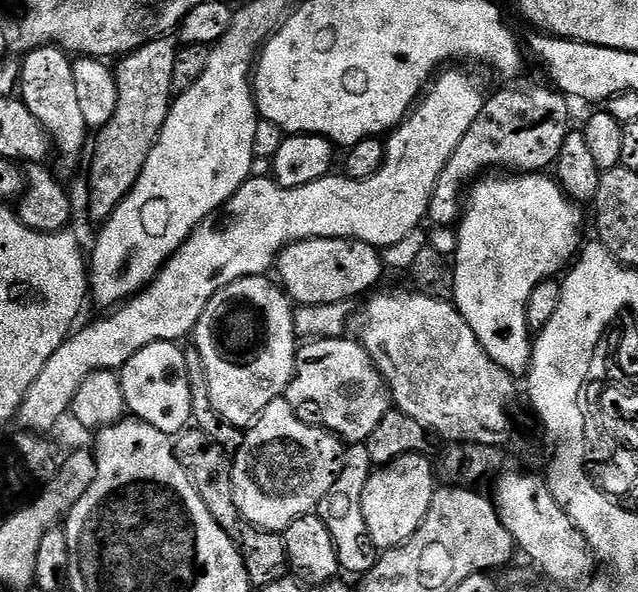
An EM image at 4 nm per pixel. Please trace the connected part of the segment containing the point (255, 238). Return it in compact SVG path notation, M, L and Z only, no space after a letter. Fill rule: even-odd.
M454 68L443 69L427 85L406 119L390 131L384 142L386 160L372 176L327 176L312 184L304 184L300 188L278 186L270 176L247 178L246 183L215 214L207 216L201 226L197 226L190 233L186 243L159 270L154 281L137 295L137 345L147 346L153 342L181 343L181 338L185 334L186 337L193 335L208 300L212 300L212 296L216 296L220 288L236 280L269 275L275 269L278 255L282 253L283 248L294 242L313 238L355 238L367 242L370 246L385 248L392 244L400 244L400 240L404 240L408 232L419 229L423 225L421 222L427 221L432 192L436 188L436 180L440 180L440 172L444 172L452 152L456 152L460 140L464 140L464 132L472 128L476 116L480 116L487 100L487 95L482 94L482 82L476 75L469 74L466 70L450 69Z

